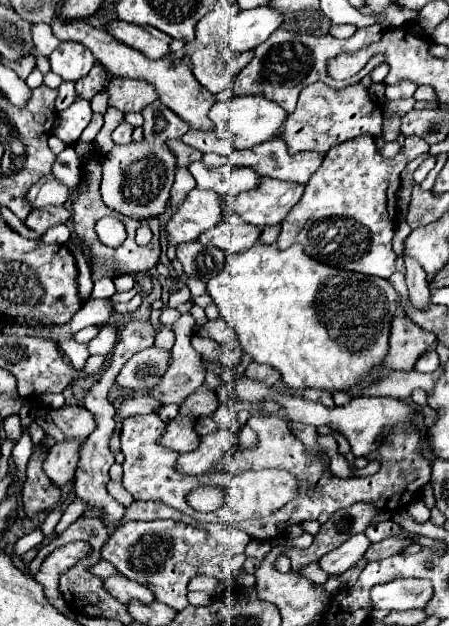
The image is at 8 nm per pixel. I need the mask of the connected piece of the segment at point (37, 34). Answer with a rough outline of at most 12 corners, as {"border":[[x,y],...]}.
{"border":[[32,24],[35,48],[48,57],[60,44],[50,25]]}

